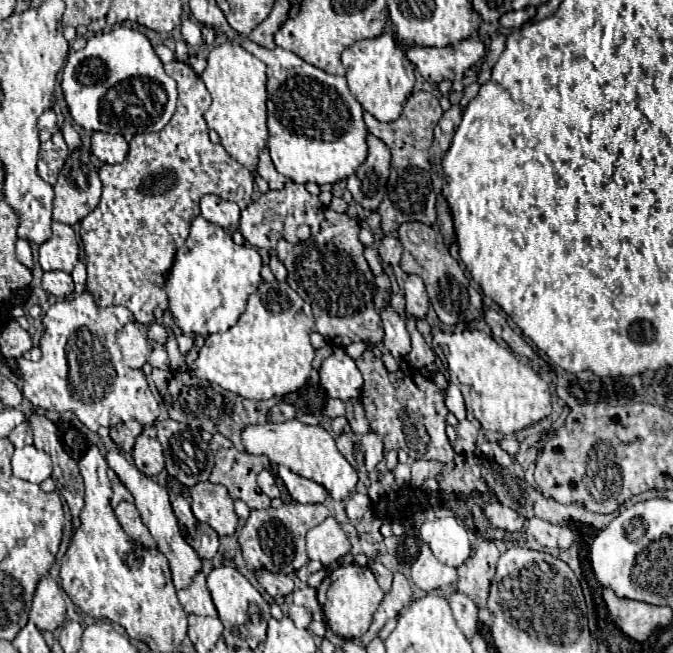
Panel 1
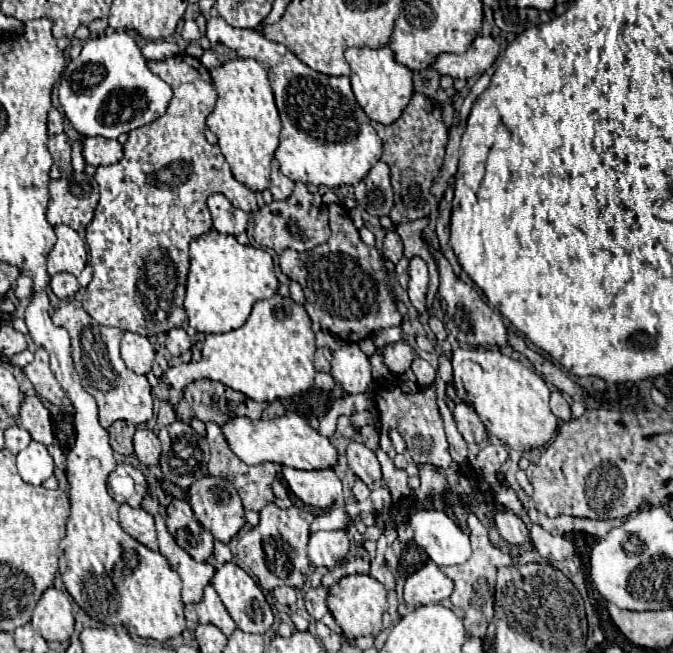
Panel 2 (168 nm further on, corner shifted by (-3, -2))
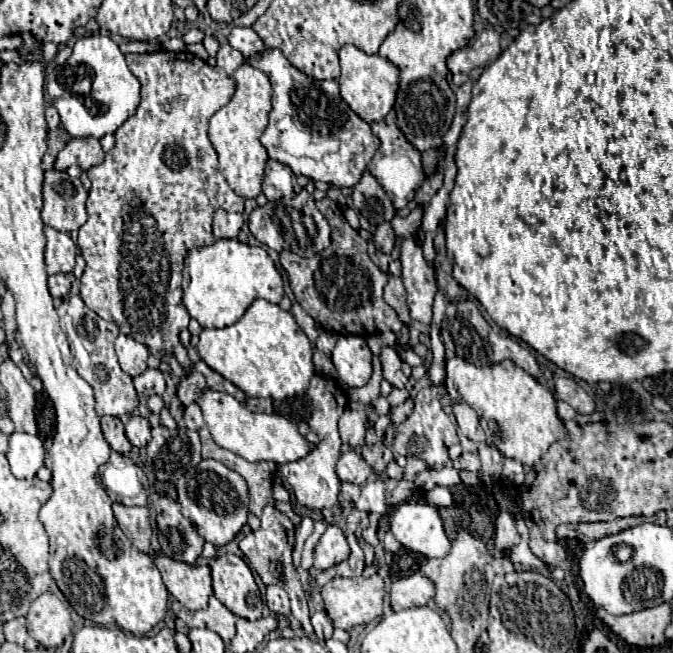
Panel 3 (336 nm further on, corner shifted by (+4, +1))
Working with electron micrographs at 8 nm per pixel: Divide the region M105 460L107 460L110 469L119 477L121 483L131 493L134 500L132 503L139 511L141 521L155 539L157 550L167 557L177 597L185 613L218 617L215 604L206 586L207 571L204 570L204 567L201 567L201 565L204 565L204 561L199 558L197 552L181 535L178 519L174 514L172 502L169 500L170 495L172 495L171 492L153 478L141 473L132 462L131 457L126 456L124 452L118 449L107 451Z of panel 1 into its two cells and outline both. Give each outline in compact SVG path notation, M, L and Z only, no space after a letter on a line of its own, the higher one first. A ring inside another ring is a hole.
M118 449L107 451L105 460L107 460L110 469L119 477L121 483L131 493L134 500L132 503L139 511L141 521L143 521L143 524L145 524L145 527L149 529L153 539L155 539L157 550L167 557L176 590L188 587L196 573L204 571L204 567L201 567L201 565L204 565L204 561L199 558L197 552L181 535L178 519L174 514L172 502L169 500L170 495L172 495L171 492L166 487L162 487L153 478L149 478L144 473L141 473L137 466L134 465L134 462L132 462L131 457L126 456L124 452Z
M207 571L196 573L188 587L176 590L177 597L187 614L218 617L215 604L206 586Z

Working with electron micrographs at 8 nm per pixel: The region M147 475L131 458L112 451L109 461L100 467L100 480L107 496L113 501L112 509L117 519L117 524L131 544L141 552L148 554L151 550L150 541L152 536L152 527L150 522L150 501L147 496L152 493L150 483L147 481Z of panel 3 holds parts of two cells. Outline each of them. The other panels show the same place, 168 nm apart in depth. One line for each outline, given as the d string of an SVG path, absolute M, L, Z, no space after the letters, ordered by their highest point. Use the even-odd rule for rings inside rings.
M112 451L109 461L100 467L100 480L107 496L113 503L121 503L122 506L149 506L147 496L152 493L147 475L131 458Z
M121 503L112 504L117 524L131 544L141 552L148 554L151 550L150 541L152 527L149 506L122 506Z

